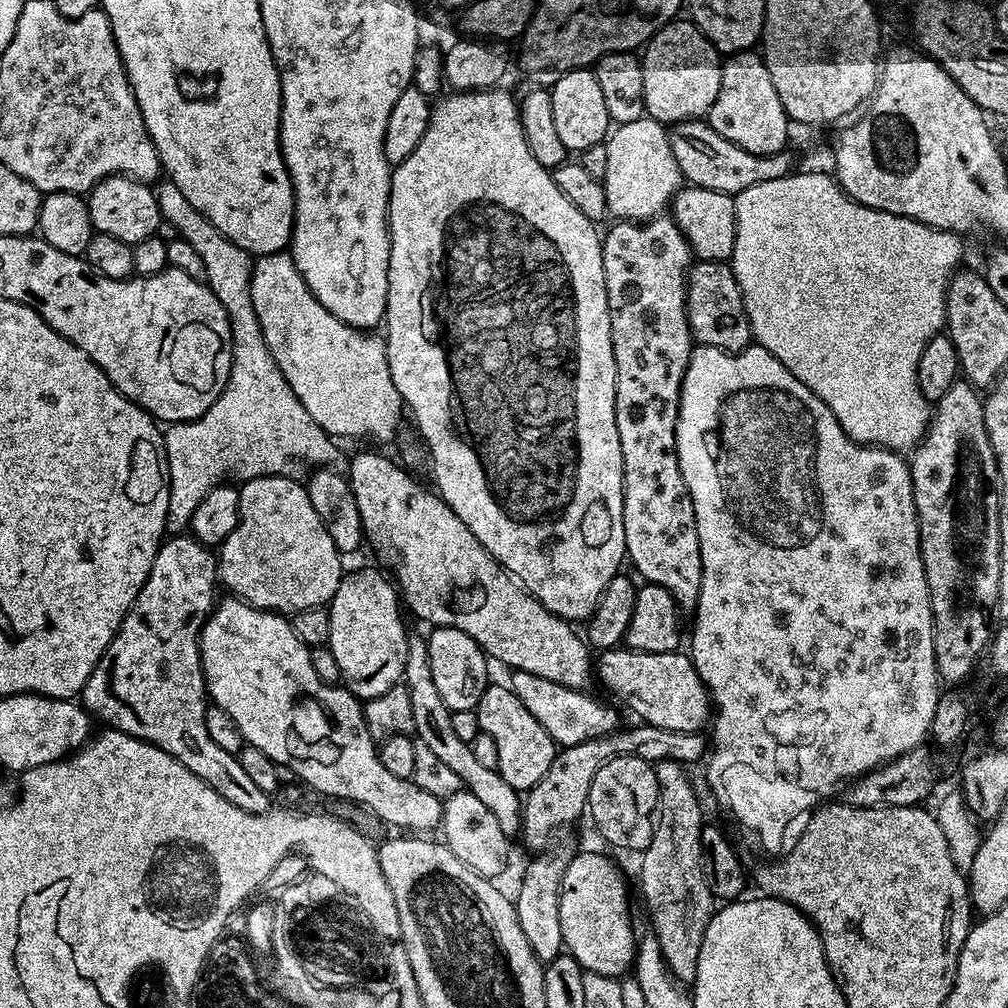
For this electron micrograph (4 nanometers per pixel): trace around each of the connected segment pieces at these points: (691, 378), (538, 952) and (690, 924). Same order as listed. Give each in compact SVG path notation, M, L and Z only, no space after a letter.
M755 342L743 352L693 347L680 383L676 453L686 490L694 502L702 562L690 655L708 688L708 698L714 709L710 720L710 755L706 760L708 788L713 798L742 827L749 828L766 851L772 852L768 854L776 854L781 851L779 848L784 844L788 823L795 816L803 817L821 802L831 801L836 787L838 792L849 778L862 777L889 760L921 747L929 739L942 681L936 673L932 607L920 553L920 520L916 517L912 469L901 453L851 440L842 426L838 426L838 418L834 418L830 406L826 406L826 402L822 402L822 398L813 394L805 384L798 382L798 378L794 378L794 374L790 374L774 354L770 354L770 350Z
M558 844L551 850L545 850L531 857L532 861L524 868L520 889L517 890L516 896L514 895L518 926L522 926L522 934L526 934L530 950L534 950L534 954L541 962L555 959L564 948L560 917L560 887L562 874L566 874L566 866L572 861L574 848L568 844Z
M659 760L654 765L656 769L656 785L658 786L658 798L656 799L656 814L652 825L652 837L650 838L650 846L645 848L640 860L640 892L644 895L644 904L648 907L648 916L652 919L651 935L655 936L658 946L662 950L662 958L666 962L669 972L674 974L674 978L679 980L685 986L691 986L696 982L698 974L698 953L702 951L702 938L706 934L706 926L710 922L713 912L718 907L718 901L713 896L710 886L706 886L706 878L702 875L702 862L700 857L704 855L704 844L701 842L702 834L704 833L704 823L706 817L700 813L700 800L696 797L696 788L692 785L692 780L688 777L689 769L685 765L679 764L676 760Z

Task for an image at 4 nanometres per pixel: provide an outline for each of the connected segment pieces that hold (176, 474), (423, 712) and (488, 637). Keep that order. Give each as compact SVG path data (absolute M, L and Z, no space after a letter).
M161 179L155 185L154 191L161 217L175 226L179 236L177 239L167 241L168 264L189 274L195 280L206 281L208 289L218 298L218 302L222 302L226 310L232 335L230 374L214 406L210 406L210 410L206 410L206 414L202 414L196 420L170 424L163 429L170 490L167 531L180 534L191 525L194 510L198 510L198 502L202 502L202 498L206 498L206 494L210 494L212 488L217 488L232 478L228 476L237 476L237 481L240 482L253 480L259 476L285 476L291 480L303 481L313 470L335 465L340 452L336 449L337 441L310 418L309 411L302 406L297 394L294 394L294 390L279 369L278 362L274 360L270 347L266 344L262 326L259 325L258 316L251 304L253 257L238 246L234 246L234 242L227 240L202 213L194 210L194 206L186 202L182 190L178 190L178 186L174 186L172 180Z
M409 635L402 683L410 690L410 707L414 709L415 739L426 742L426 746L430 746L430 751L442 762L446 762L446 766L450 766L454 774L458 774L461 785L467 791L473 792L478 802L482 802L482 806L486 806L486 810L494 814L498 826L502 826L505 834L510 838L515 837L520 831L521 793L517 792L514 786L510 786L510 782L506 782L506 778L502 778L502 774L497 772L495 767L488 765L487 768L476 757L477 749L473 745L462 742L462 738L458 738L452 721L453 712L446 706L446 702L442 702L434 683L434 673L430 671L428 642L423 635Z
M360 452L346 467L347 475L350 477L350 483L354 490L354 502L358 502L358 514L362 514L362 526L367 543L372 543L372 548L376 552L380 552L380 556L389 564L390 567L396 568L395 583L398 585L399 595L402 597L403 603L406 605L407 611L417 616L420 620L425 620L428 626L438 628L457 628L466 634L470 634L470 638L474 638L474 642L478 642L478 646L482 649L485 656L496 660L500 664L505 664L508 670L517 672L525 672L526 674L538 674L538 678L550 678L550 682L558 682L562 686L570 686L581 690L589 687L588 683L594 680L594 656L590 651L589 645L586 643L585 637L575 632L573 625L569 621L564 620L561 616L554 615L550 610L546 610L546 606L542 606L542 602L538 602L524 591L523 587L514 579L512 573L506 571L499 562L490 555L482 546L482 542L478 542L478 538L474 538L474 534L470 534L470 526L466 526L466 522L462 522L462 518L458 518L458 514L454 514L454 510L450 510L448 503L444 501L435 491L423 488L414 477L411 476L407 467L401 466L395 459L391 460L388 456L383 456L380 452Z

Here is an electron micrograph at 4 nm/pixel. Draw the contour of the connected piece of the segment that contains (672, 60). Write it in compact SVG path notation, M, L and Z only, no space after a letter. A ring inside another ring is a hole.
M677 18L665 28L659 28L642 48L645 113L665 126L707 117L710 106L714 106L714 98L718 98L722 82L721 67L721 53L717 52L695 24Z

